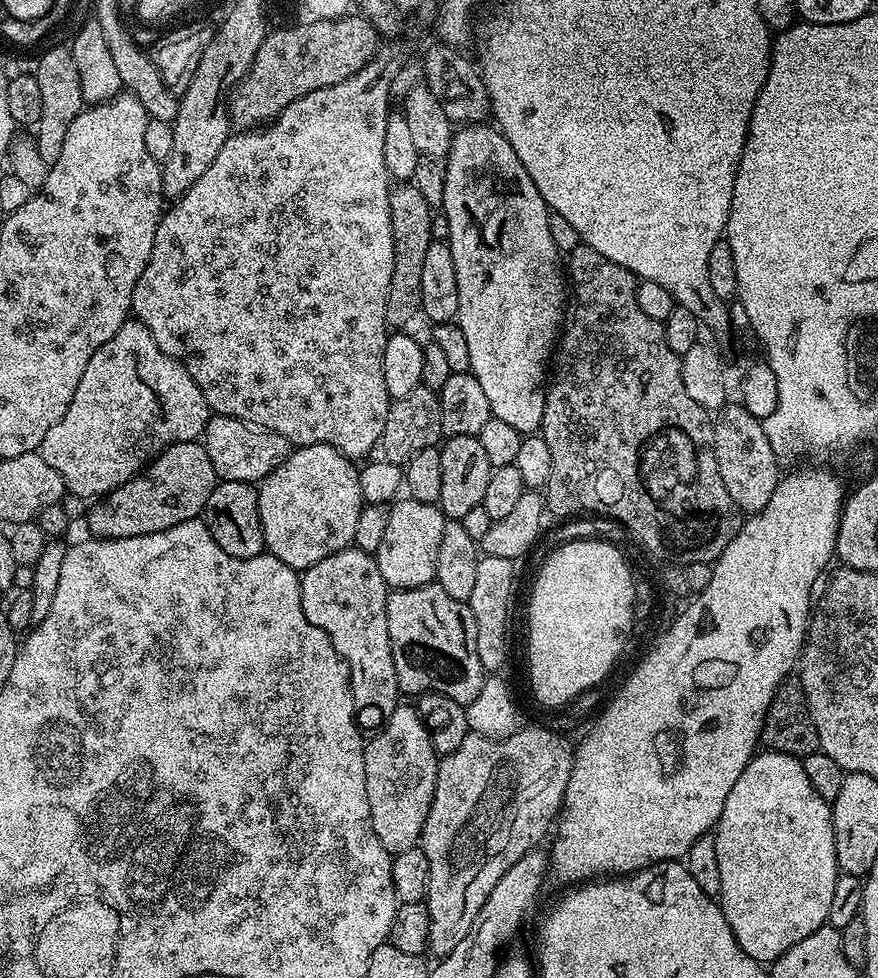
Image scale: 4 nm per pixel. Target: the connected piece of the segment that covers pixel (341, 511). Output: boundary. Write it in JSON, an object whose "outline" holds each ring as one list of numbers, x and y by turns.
{"outline":[[325,444,297,447,264,480,259,481,258,514,265,549,286,566,303,570,349,547,365,500,360,489,360,471,349,457]]}

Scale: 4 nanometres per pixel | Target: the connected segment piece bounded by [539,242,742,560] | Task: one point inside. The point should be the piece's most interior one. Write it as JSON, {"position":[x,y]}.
{"position":[625,439]}

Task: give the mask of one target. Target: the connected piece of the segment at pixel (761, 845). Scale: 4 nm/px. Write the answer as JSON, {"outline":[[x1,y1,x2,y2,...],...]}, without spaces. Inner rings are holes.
{"outline":[[767,750,753,756,738,782,734,782,726,806,722,806,714,835,718,846,718,871,722,877,718,903,738,946,742,946,750,958,761,962,777,960,790,946,802,942,802,938,828,923,838,875,832,805,810,786,801,757]]}

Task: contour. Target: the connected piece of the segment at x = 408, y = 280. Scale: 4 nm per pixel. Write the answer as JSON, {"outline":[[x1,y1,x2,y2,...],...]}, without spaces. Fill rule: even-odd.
{"outline":[[400,182,392,188,390,194,390,226,394,234,394,274,390,278,390,294,386,298,386,318,393,329,400,330,412,315,421,311,422,302,422,261,426,258,426,250,432,245,431,220,434,209,428,200,415,188,415,183]]}

